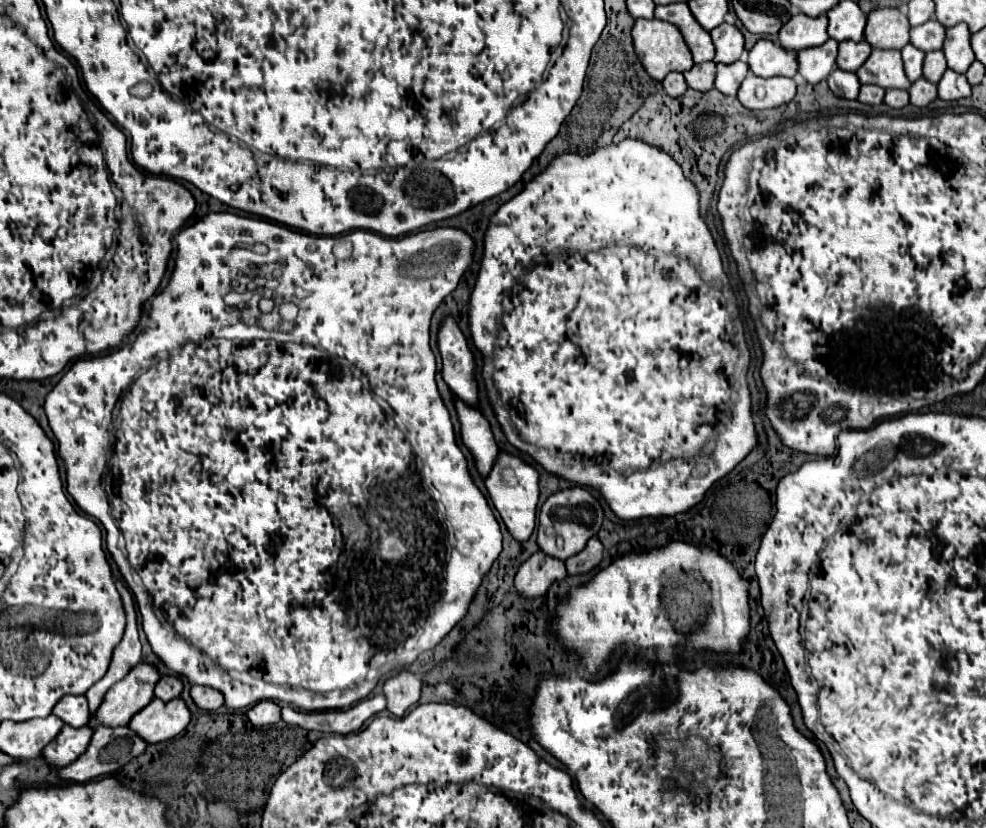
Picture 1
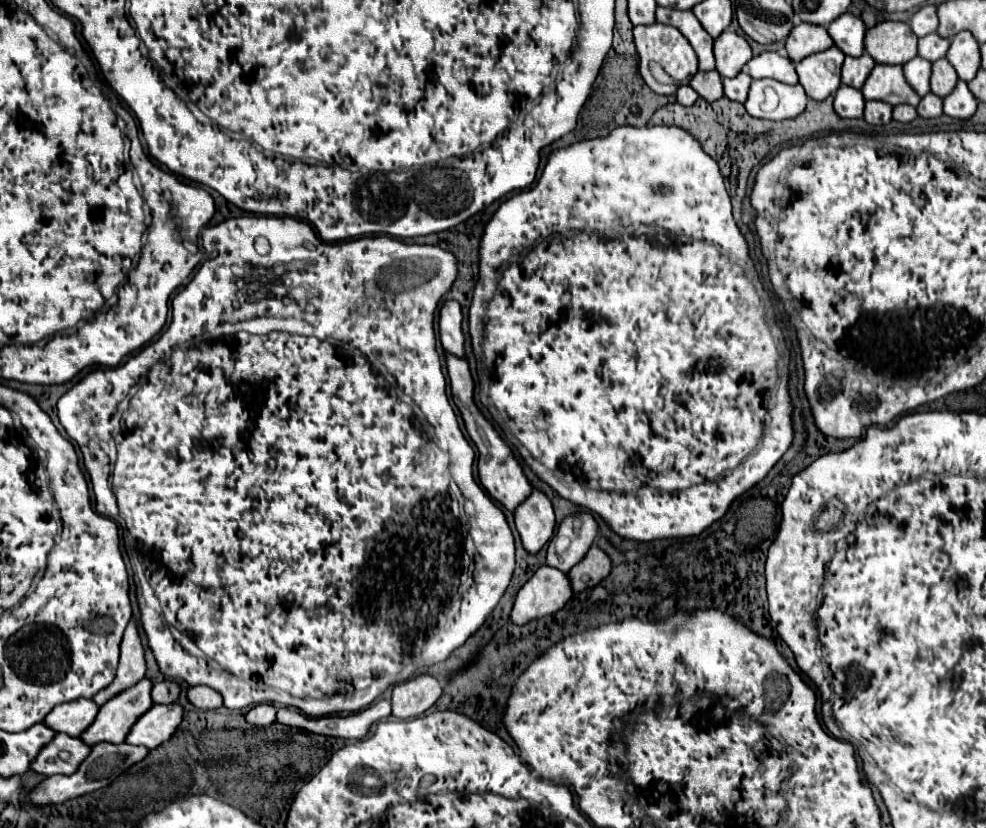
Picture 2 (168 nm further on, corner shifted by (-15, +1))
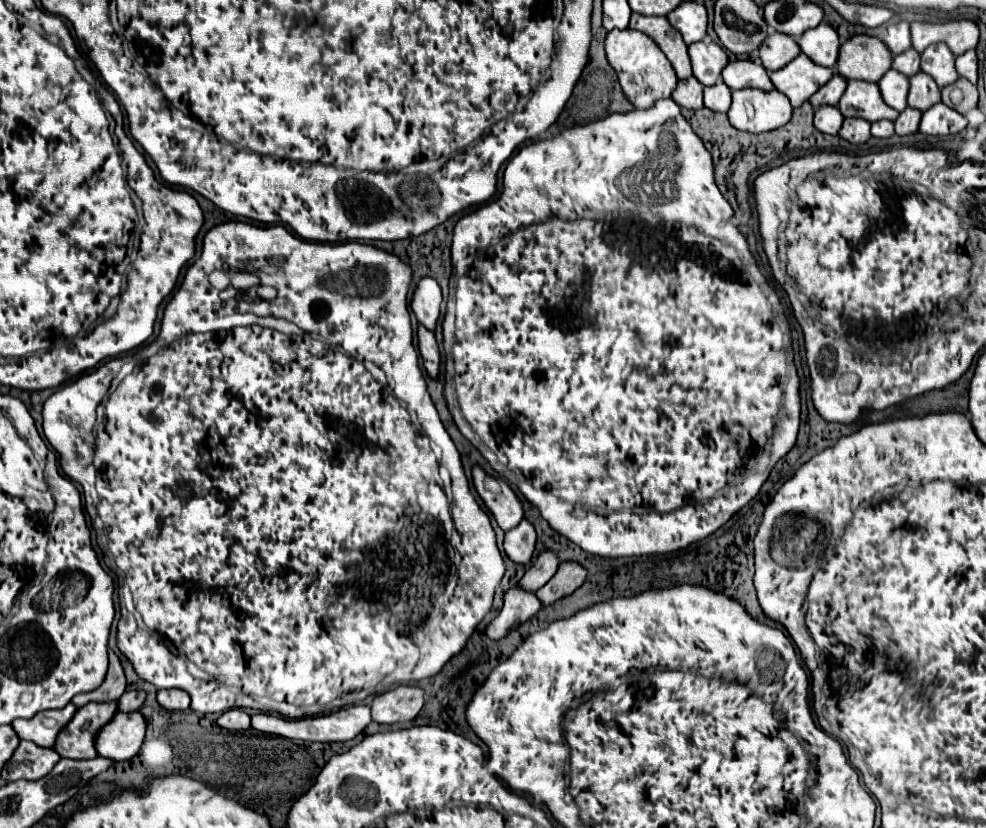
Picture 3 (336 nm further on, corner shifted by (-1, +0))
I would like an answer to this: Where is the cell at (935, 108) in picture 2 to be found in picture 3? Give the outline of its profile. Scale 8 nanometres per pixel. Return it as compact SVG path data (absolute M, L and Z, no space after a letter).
M906 108L904 112L900 112L900 116L898 116L896 122L894 122L896 134L898 134L898 136L914 134L914 132L918 130L920 118L922 118L922 112L918 112L918 110L914 110L914 108Z

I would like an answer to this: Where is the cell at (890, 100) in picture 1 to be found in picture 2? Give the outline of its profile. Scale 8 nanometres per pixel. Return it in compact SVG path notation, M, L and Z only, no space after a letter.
M900 105L900 107L894 107L894 119L896 121L912 121L916 119L916 107L908 107L908 105Z

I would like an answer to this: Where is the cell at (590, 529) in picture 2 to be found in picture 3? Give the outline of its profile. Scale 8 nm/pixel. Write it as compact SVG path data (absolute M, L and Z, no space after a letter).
M542 552L542 554L538 556L536 564L532 564L532 566L526 570L526 574L520 578L518 588L528 590L528 592L536 592L538 588L542 588L542 586L554 576L558 564L560 564L560 562L558 562L558 558L556 558L554 554Z

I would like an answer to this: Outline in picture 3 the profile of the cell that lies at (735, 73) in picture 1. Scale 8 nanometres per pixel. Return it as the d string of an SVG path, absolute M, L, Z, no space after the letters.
M718 82L714 86L704 88L704 106L714 112L728 112L730 108L730 88L726 88L724 82Z

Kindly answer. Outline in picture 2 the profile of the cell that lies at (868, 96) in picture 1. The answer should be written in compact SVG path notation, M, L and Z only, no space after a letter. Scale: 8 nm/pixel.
M868 101L866 109L864 109L864 119L872 125L882 125L888 123L892 119L892 107L888 107L888 103L880 103L880 101Z

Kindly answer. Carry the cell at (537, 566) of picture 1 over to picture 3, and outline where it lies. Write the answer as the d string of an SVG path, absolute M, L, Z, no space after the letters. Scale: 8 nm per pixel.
M516 586L510 588L504 594L504 606L502 606L502 610L488 624L486 636L490 640L504 638L508 632L512 632L514 628L518 628L526 620L530 620L540 608L542 608L542 604L540 604L540 600L532 592L520 590Z

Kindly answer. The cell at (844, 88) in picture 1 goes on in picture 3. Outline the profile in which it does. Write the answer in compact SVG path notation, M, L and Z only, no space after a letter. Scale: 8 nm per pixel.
M822 106L822 108L816 108L816 112L814 112L814 126L824 134L834 136L840 130L842 122L844 122L844 118L836 106Z

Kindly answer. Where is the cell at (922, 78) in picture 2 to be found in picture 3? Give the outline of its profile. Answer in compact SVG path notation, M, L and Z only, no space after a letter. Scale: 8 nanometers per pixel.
M888 70L880 82L878 82L882 100L886 100L886 104L898 112L902 112L906 108L906 96L908 96L908 78L902 76L900 72Z

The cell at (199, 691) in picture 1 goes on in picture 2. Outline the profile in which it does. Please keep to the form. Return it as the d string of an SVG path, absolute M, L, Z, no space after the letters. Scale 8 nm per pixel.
M190 687L188 689L188 699L190 703L194 703L200 709L218 709L222 707L222 699L218 691L212 691L210 687Z

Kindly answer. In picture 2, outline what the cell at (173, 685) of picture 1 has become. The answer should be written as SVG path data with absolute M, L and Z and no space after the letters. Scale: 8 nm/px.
M172 679L156 683L152 689L154 703L174 703L178 697L180 697L180 683Z

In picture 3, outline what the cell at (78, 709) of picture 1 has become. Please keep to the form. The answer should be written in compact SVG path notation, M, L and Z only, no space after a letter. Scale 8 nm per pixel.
M70 702L62 710L46 710L36 714L30 720L14 720L14 724L10 726L14 728L20 740L30 740L42 748L52 748L58 732L68 724L74 712L76 712L76 706Z

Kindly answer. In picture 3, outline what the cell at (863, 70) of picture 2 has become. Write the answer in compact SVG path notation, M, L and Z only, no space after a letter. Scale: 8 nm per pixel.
M834 74L828 84L824 84L816 94L810 96L808 102L812 104L812 108L836 106L838 100L840 100L840 96L844 94L844 88L846 88L846 80L842 76L838 76L838 74Z

